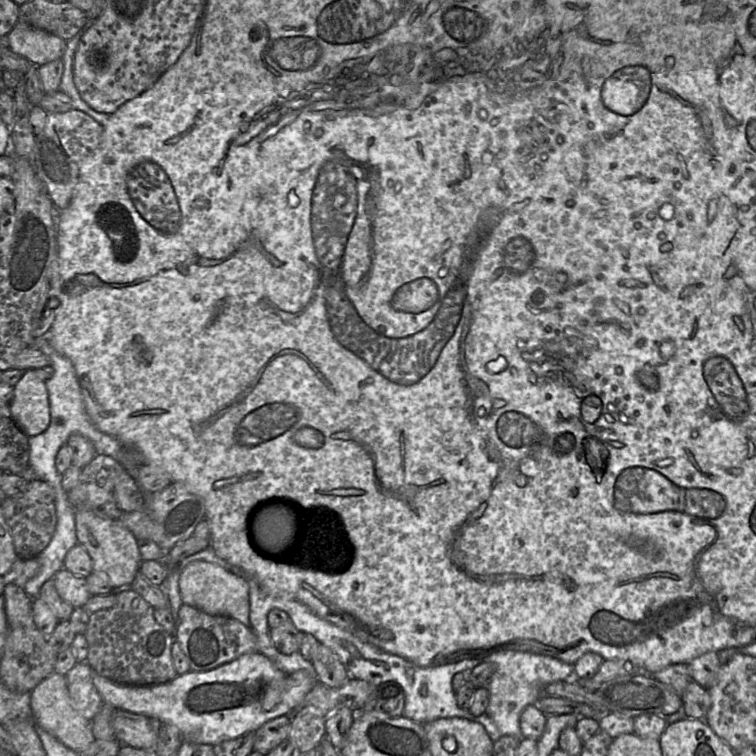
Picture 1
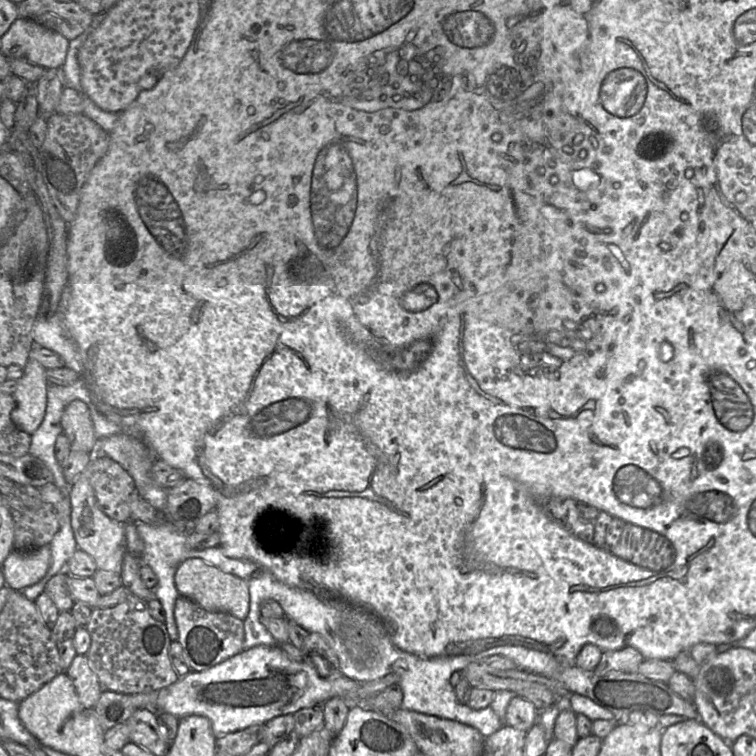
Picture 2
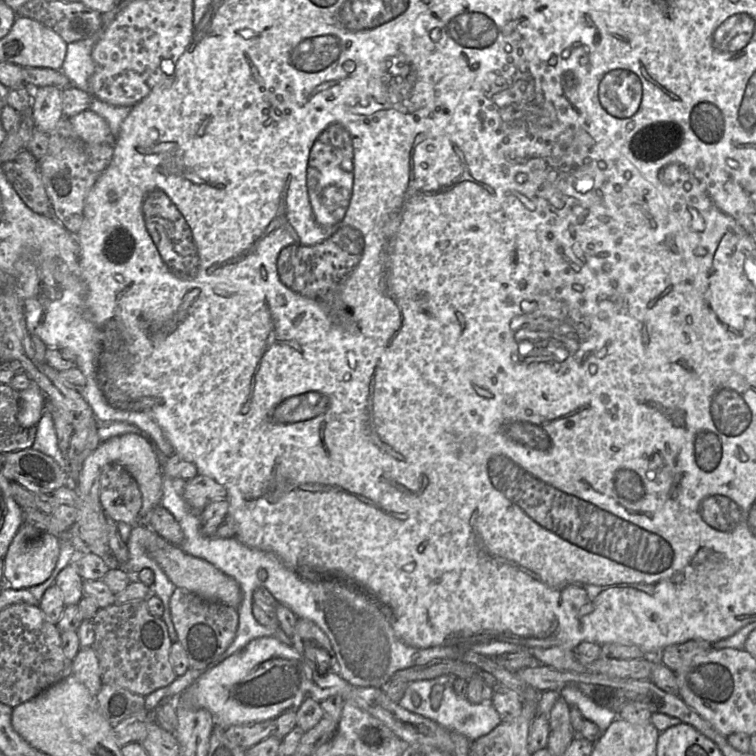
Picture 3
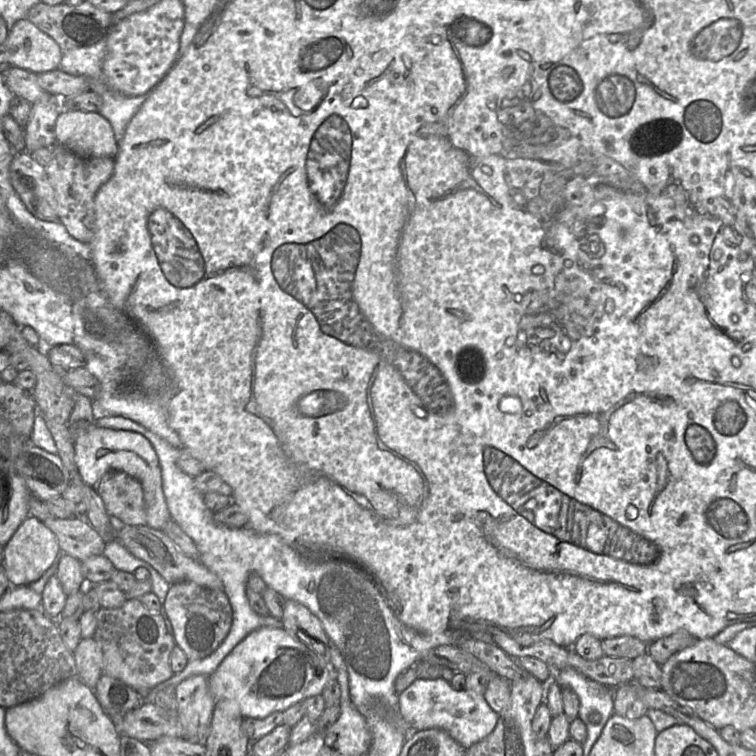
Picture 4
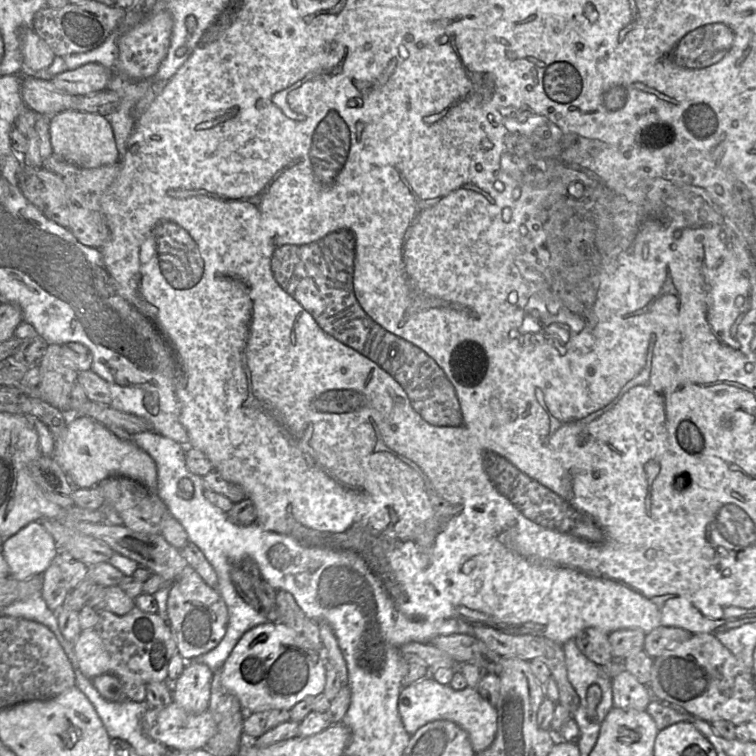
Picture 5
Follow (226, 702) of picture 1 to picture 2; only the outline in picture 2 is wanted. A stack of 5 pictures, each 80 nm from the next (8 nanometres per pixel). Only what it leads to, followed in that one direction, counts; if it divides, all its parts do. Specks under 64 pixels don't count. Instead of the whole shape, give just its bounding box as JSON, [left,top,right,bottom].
[132,645,364,738]

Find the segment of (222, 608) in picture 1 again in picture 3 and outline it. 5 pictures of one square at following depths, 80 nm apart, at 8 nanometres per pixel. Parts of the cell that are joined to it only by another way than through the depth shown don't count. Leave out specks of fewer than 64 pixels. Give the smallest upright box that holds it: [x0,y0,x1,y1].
[145,533,243,610]

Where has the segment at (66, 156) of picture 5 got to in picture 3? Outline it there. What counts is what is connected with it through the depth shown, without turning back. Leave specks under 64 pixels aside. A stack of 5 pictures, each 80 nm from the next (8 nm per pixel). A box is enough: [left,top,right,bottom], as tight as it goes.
[69,109,115,143]

